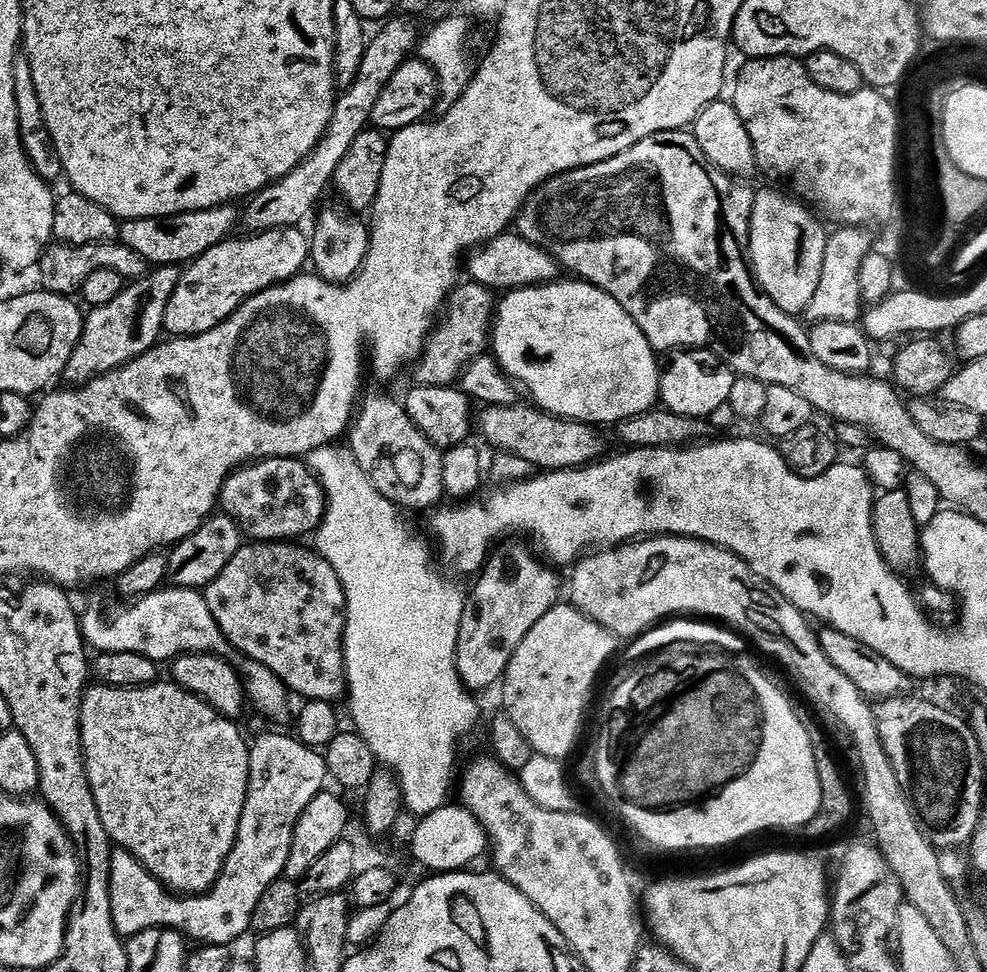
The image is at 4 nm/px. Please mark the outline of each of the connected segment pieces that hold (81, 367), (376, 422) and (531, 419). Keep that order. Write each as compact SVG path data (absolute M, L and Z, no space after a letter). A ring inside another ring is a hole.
M176 266L153 267L139 279L133 279L112 301L93 307L84 317L80 344L67 363L65 379L72 384L87 383L156 347L162 336L168 300L174 294L181 275L181 269Z
M380 392L366 396L359 401L358 411L346 433L347 447L358 458L358 466L362 466L376 489L401 509L433 509L446 496L443 486L446 467L440 457L443 456L441 449L418 431L399 399L391 400Z
M518 402L485 405L480 411L476 416L477 433L480 432L497 451L514 454L526 460L531 467L543 471L583 467L603 453L598 442L599 429L593 425L550 415L533 405L522 406Z

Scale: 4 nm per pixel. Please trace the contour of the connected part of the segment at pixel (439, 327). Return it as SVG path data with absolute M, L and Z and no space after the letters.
M466 280L466 283L463 281L449 292L440 319L432 332L429 333L429 337L425 341L425 347L415 365L415 367L417 366L417 381L420 384L451 387L459 379L465 365L471 362L474 357L483 355L490 338L489 328L494 319L496 309L496 298L493 298L493 296L495 295L491 289L473 280Z

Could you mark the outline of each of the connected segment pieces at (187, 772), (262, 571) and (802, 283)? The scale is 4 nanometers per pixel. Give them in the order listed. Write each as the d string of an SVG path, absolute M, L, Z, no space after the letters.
M157 682L155 684L149 684L146 688L110 688L107 686L95 686L96 688L89 687L84 693L84 700L80 704L80 741L84 743L84 759L88 766L90 779L93 785L98 786L98 790L94 791L94 802L98 802L98 814L102 818L102 826L106 826L106 834L112 840L113 845L128 849L133 858L137 860L137 862L140 863L140 865L142 865L142 867L144 867L153 878L160 881L165 888L171 890L173 893L199 894L201 892L207 892L209 888L214 887L216 880L222 874L224 864L228 861L228 855L236 841L238 826L240 825L240 819L242 818L242 810L246 806L246 798L248 797L248 750L250 744L247 739L244 741L243 734L235 728L236 724L233 723L231 719L228 719L228 717L212 708L207 701L201 700L199 696L181 688L175 682L168 682L168 684L164 683L165 682Z
M296 542L245 543L230 558L229 564L221 570L221 573L203 589L204 600L210 606L210 614L214 614L214 618L218 622L222 634L237 653L241 652L239 654L241 657L257 660L258 662L262 662L262 666L274 670L274 674L278 674L278 678L286 685L289 693L296 695L297 692L305 701L326 700L336 702L339 696L341 699L346 692L346 677L344 674L344 621L346 619L348 603L344 597L342 582L338 578L336 568L330 566L330 562L326 562L326 558L322 558L319 552L313 550L311 547L308 547L309 549L299 548L298 545L299 543Z
M781 192L755 193L752 202L752 220L748 224L748 258L760 290L786 314L799 317L806 312L815 290L818 289L829 233L824 232L825 225L799 199Z

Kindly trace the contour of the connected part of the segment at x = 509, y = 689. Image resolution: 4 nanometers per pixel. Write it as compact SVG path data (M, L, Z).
M568 602L557 603L522 638L503 675L502 708L539 755L564 762L575 750L592 687L616 644L617 637Z

